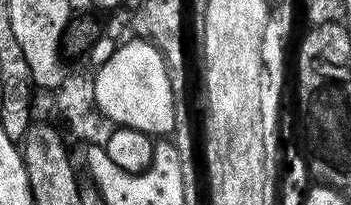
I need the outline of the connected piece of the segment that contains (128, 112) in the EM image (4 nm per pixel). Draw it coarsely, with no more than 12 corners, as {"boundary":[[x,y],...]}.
{"boundary":[[121,42],[92,79],[116,127],[149,137],[176,130],[162,53]]}

